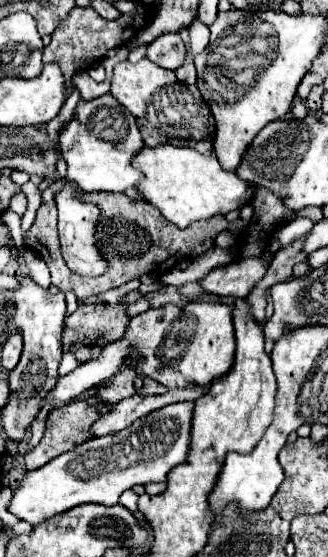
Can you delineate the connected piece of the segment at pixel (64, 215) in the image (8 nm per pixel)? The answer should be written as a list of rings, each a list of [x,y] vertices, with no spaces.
[[[64,188],[60,194],[56,194],[56,204],[58,204],[58,232],[60,232],[60,242],[62,242],[62,254],[68,268],[80,276],[104,274],[106,272],[104,258],[100,256],[100,252],[96,252],[96,246],[94,246],[96,244],[94,228],[96,228],[100,210],[94,204],[76,200],[72,188]]]

